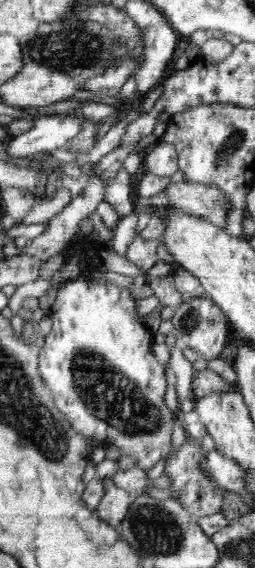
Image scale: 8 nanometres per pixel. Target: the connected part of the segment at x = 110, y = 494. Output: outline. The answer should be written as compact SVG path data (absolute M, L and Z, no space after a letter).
M100 479L103 482L103 498L99 502L96 511L100 520L110 526L117 527L125 519L132 498L126 490L114 485L112 479Z

